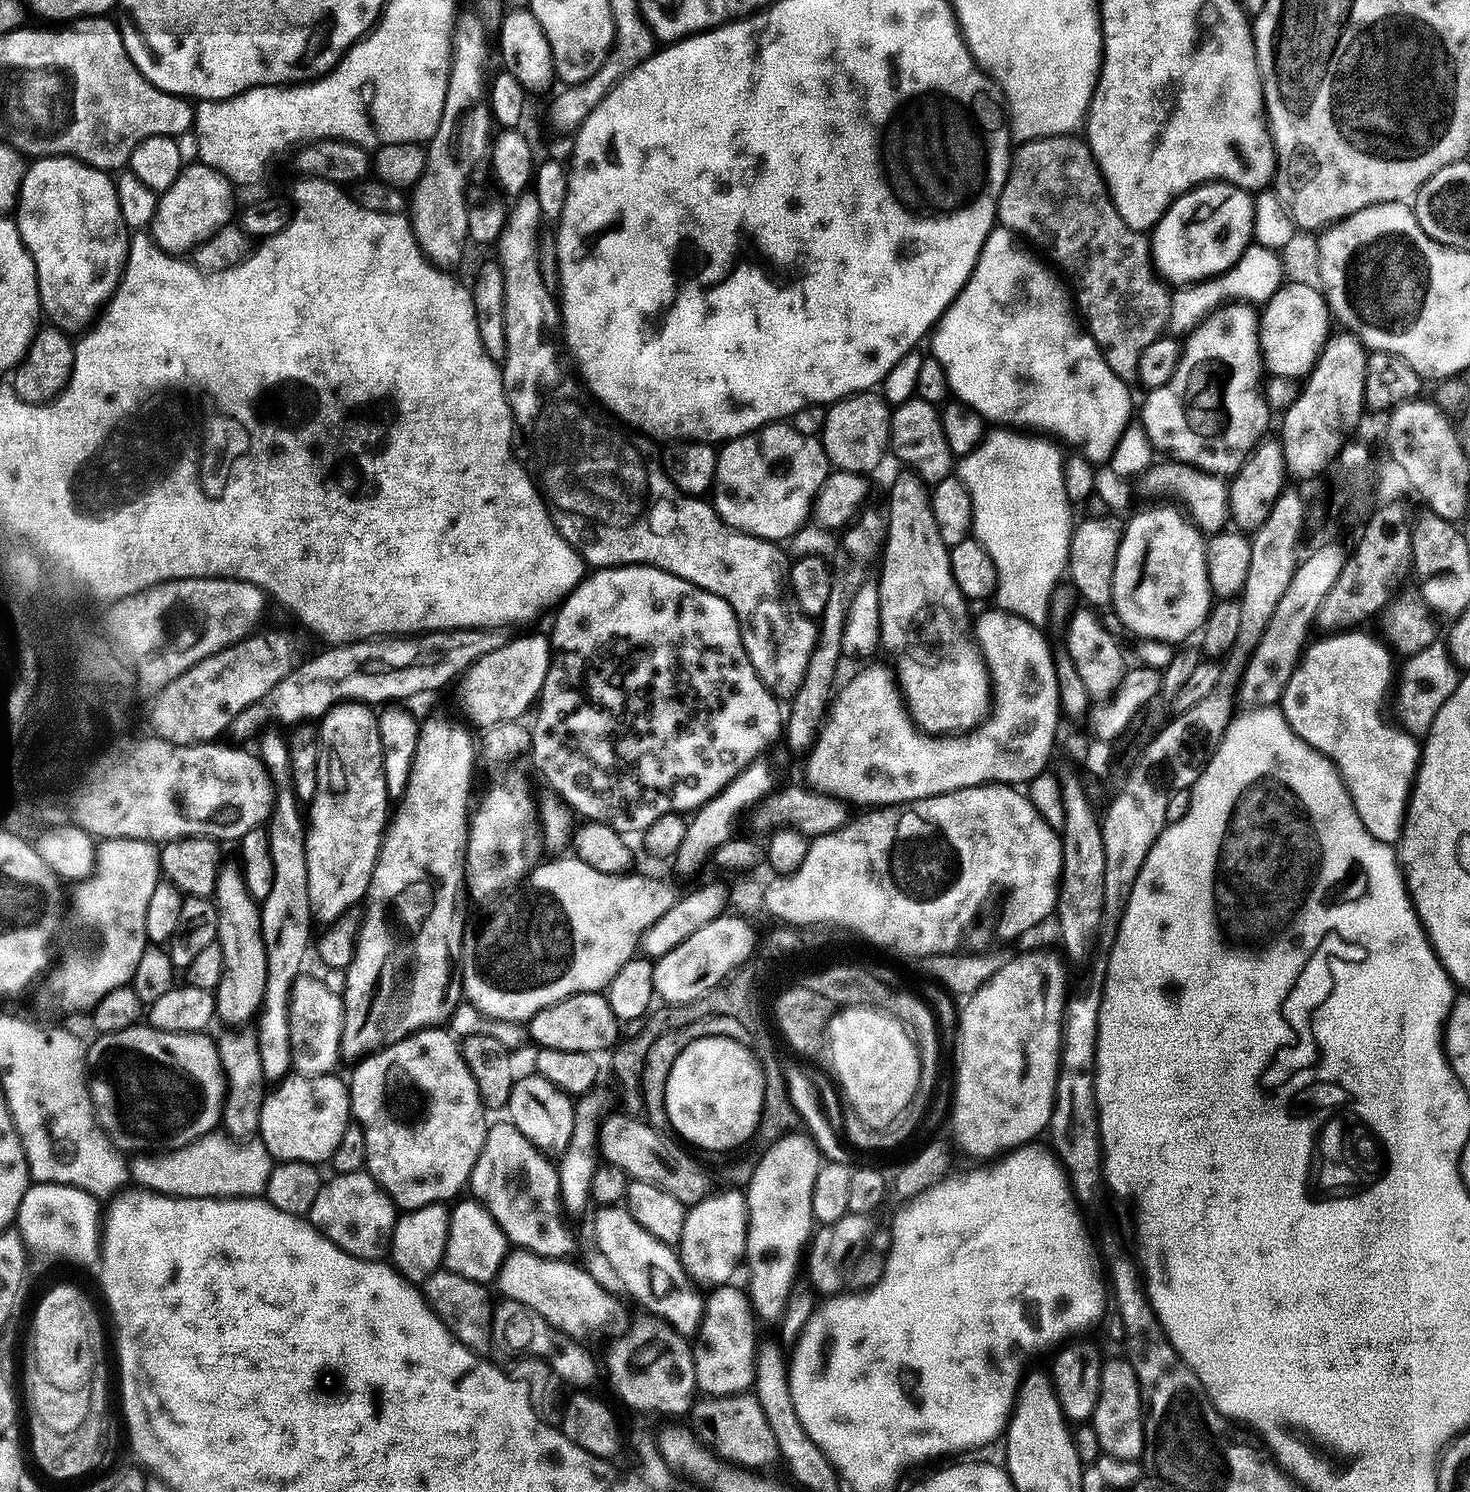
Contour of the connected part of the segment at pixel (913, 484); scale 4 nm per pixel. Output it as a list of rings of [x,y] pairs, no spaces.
[[[904,470],[904,473],[892,484],[888,508],[886,507],[886,541],[882,546],[882,561],[884,565],[880,568],[880,642],[883,651],[893,652],[896,655],[896,668],[894,676],[898,681],[904,703],[908,705],[908,711],[912,719],[915,720],[917,728],[928,734],[964,734],[975,729],[989,715],[990,703],[993,697],[991,681],[988,675],[988,665],[984,661],[984,656],[980,652],[980,646],[974,637],[974,616],[968,613],[969,601],[958,590],[954,582],[954,574],[950,570],[950,558],[948,557],[949,545],[942,542],[938,534],[938,522],[934,522],[932,513],[932,502],[929,489],[923,480],[911,471]]]

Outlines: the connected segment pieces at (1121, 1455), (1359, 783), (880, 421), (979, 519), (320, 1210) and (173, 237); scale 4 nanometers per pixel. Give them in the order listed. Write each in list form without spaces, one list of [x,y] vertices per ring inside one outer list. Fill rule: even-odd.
[[[1104,1360],[1104,1370],[1102,1372],[1102,1382],[1100,1383],[1100,1393],[1096,1409],[1090,1421],[1090,1427],[1096,1431],[1096,1440],[1104,1447],[1103,1451],[1114,1460],[1121,1462],[1139,1461],[1144,1454],[1144,1413],[1146,1405],[1140,1398],[1140,1383],[1134,1374],[1131,1363],[1124,1360]]]
[[[1340,630],[1335,634],[1324,634],[1321,640],[1313,639],[1305,647],[1300,663],[1292,671],[1290,682],[1284,687],[1282,711],[1298,738],[1302,738],[1313,750],[1331,760],[1348,787],[1350,798],[1358,810],[1358,818],[1362,818],[1370,835],[1384,844],[1395,845],[1404,830],[1422,748],[1413,733],[1400,726],[1395,728],[1384,721],[1384,699],[1387,698],[1388,691],[1391,688],[1393,691],[1394,688],[1393,653],[1383,639],[1375,640],[1360,631],[1362,630]]]
[[[879,391],[853,392],[828,408],[822,443],[833,469],[869,474],[890,452],[892,408]]]
[[[1016,430],[992,431],[958,464],[959,479],[970,490],[972,499],[972,536],[984,547],[986,554],[994,558],[994,566],[998,570],[995,603],[1000,603],[997,605],[1011,616],[1020,616],[1026,622],[1044,626],[1049,623],[1052,592],[1066,576],[1074,527],[1074,508],[1068,503],[1064,485],[1066,456],[1060,453],[1058,445],[1043,440],[1048,439],[1043,435],[1021,434]]]
[[[366,1170],[336,1174],[331,1178],[333,1180],[325,1179],[321,1183],[318,1198],[314,1198],[314,1206],[310,1206],[307,1219],[316,1231],[346,1250],[346,1254],[363,1260],[381,1259],[389,1251],[392,1242],[397,1205],[392,1203],[388,1193]]]
[[[199,162],[191,164],[180,169],[174,186],[159,193],[156,201],[156,213],[150,225],[150,235],[164,252],[191,253],[199,244],[205,244],[218,230],[229,227],[231,220],[228,219],[231,216],[233,219],[234,216],[232,181],[208,164]]]

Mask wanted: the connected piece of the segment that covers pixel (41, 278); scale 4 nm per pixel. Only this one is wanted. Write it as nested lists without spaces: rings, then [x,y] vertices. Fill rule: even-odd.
[[[41,156],[33,159],[24,173],[20,203],[14,212],[16,229],[36,264],[43,315],[64,330],[87,325],[107,305],[120,282],[122,266],[128,263],[130,229],[124,224],[119,208],[117,185],[108,176],[111,175],[105,169],[91,168],[71,156]]]

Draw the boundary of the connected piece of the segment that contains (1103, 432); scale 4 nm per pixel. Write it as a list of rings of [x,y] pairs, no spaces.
[[[1003,226],[993,227],[991,234],[988,235],[982,246],[974,270],[968,275],[968,281],[964,284],[964,288],[952,301],[952,305],[944,311],[944,315],[940,317],[934,331],[931,333],[931,355],[935,356],[938,362],[942,362],[942,370],[946,370],[951,395],[959,403],[969,404],[978,415],[984,417],[985,421],[992,423],[993,420],[996,423],[993,425],[1015,426],[1020,430],[1043,430],[1045,433],[1058,432],[1072,444],[1084,444],[1082,455],[1086,459],[1093,462],[1107,461],[1119,442],[1124,429],[1130,424],[1134,416],[1132,396],[1128,393],[1129,385],[1125,381],[1119,380],[1114,372],[1110,370],[1108,363],[1104,361],[1104,355],[1100,352],[1100,347],[1096,345],[1094,338],[1078,319],[1073,297],[1070,295],[1069,289],[1062,283],[1061,277],[1047,263],[1044,263],[1045,265],[1039,264],[1027,252],[1027,250],[1029,251],[1027,247],[1024,247],[1025,249],[1019,248],[1016,243],[1018,243],[1017,237],[1009,232],[1007,228]]]

